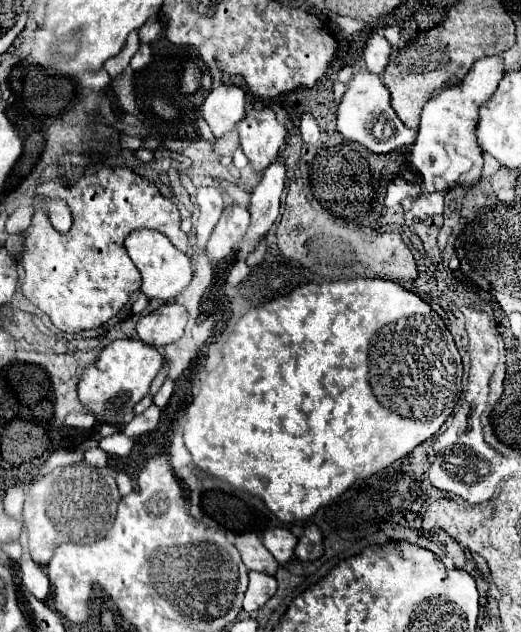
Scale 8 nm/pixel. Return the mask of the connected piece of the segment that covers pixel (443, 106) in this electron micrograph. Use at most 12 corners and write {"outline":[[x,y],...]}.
{"outline":[[500,56],[426,102],[410,154],[414,196],[468,190],[484,166],[478,108]]}

